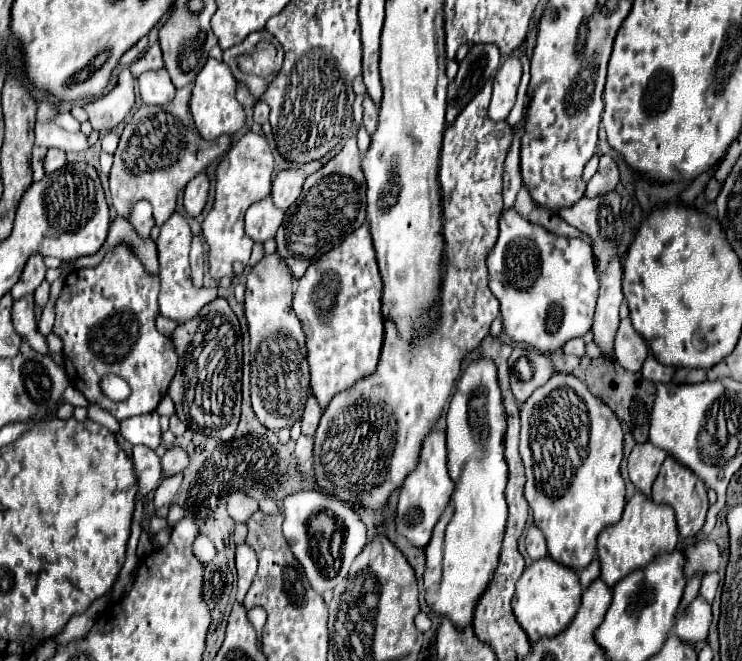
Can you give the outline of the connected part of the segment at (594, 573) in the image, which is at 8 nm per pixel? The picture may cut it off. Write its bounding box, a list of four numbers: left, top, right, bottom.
[579,557,601,589]

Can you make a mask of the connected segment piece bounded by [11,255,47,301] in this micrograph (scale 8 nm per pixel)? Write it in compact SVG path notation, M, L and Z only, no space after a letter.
M31 255L31 259L27 261L27 265L25 265L25 269L23 269L23 275L21 275L21 279L13 285L13 289L11 289L11 295L13 295L13 299L17 301L17 299L21 299L21 297L25 297L25 295L31 295L31 293L35 293L35 289L43 283L43 279L45 279L45 265L43 265L43 257L41 255Z

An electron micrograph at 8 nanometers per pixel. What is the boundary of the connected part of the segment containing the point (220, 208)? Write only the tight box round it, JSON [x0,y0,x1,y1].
[201,133,273,279]

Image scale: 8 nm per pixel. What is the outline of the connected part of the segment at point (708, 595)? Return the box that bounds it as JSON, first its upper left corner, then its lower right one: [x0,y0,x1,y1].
[701,573,719,603]

